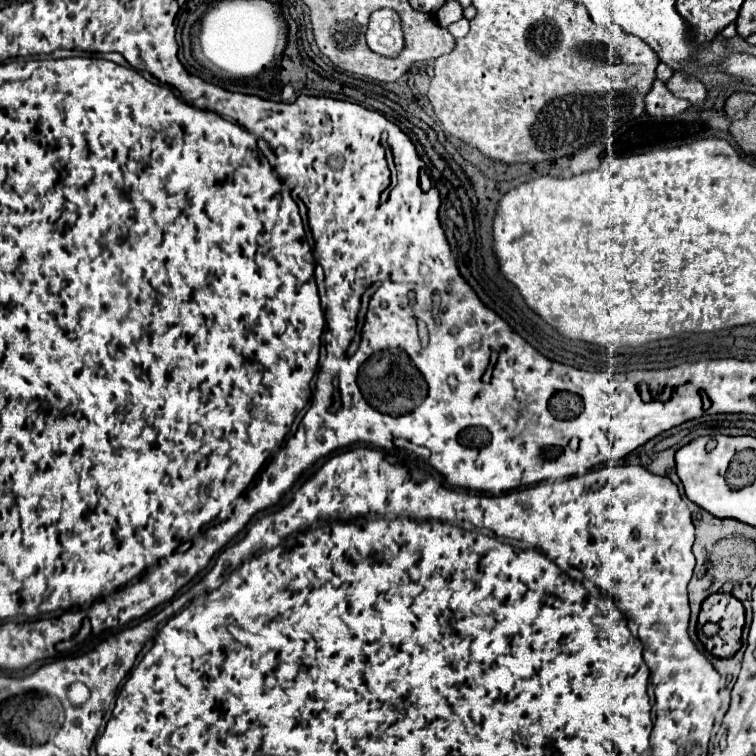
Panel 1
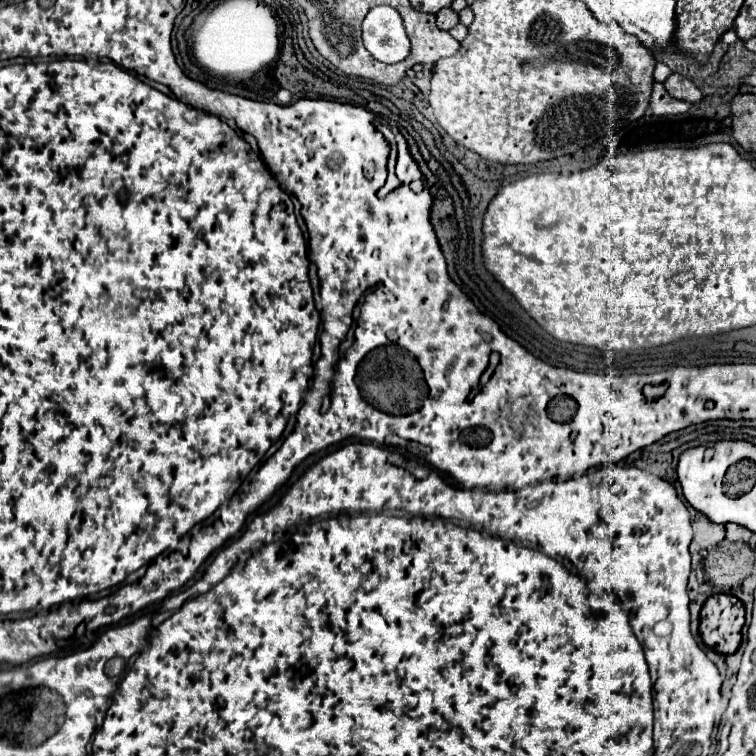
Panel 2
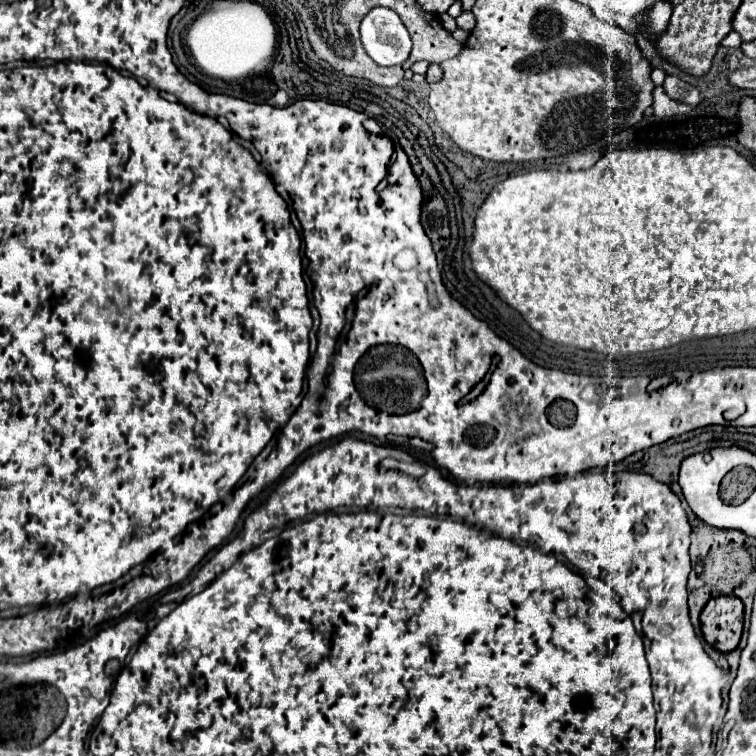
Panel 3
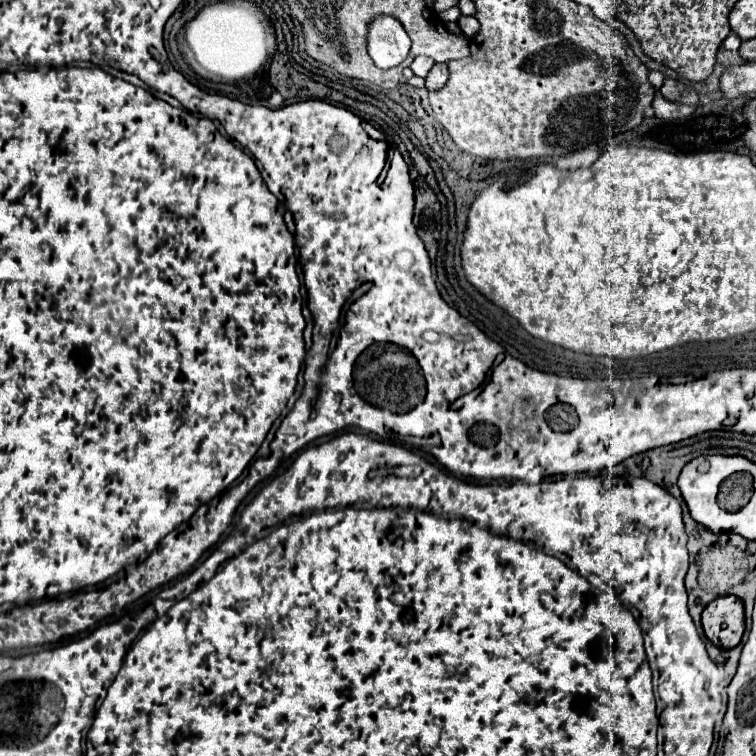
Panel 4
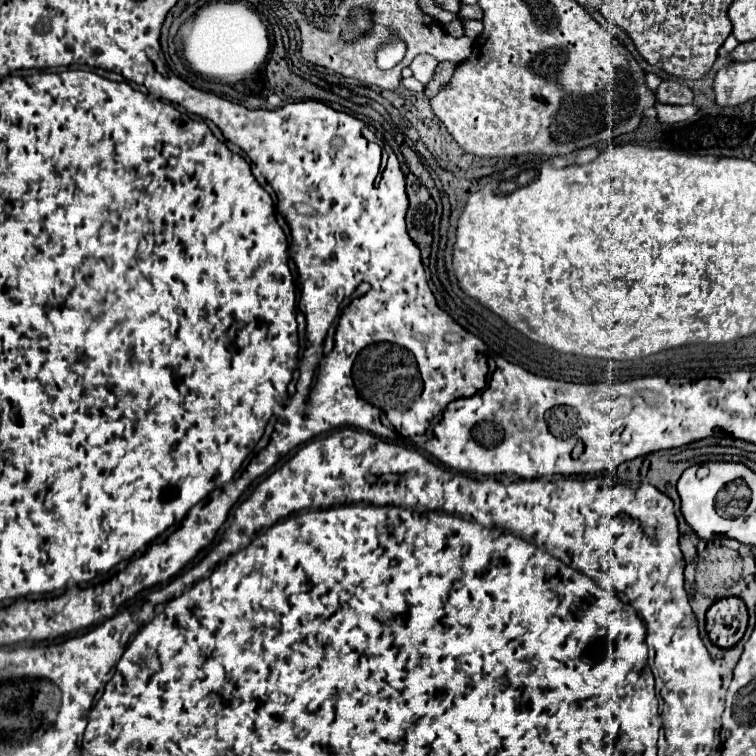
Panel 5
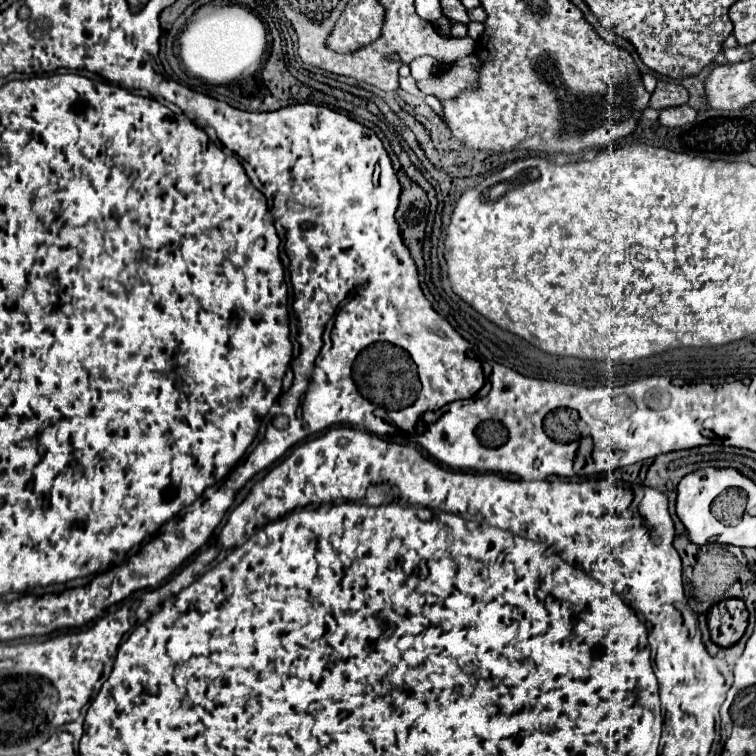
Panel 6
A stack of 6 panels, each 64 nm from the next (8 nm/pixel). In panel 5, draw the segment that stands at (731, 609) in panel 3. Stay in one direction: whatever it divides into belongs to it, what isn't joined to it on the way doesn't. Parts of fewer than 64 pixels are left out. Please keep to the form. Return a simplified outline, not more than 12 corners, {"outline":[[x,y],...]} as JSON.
{"outline":[[738,597],[714,602],[706,632],[720,648],[744,636],[748,612]]}

